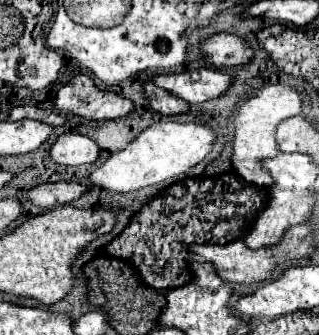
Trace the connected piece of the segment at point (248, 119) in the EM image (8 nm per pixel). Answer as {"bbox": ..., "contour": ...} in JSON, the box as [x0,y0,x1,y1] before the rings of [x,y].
{"bbox":[233,85,301,187],"contour":[[[269,85],[265,89],[261,89],[255,97],[247,99],[241,103],[239,111],[235,113],[235,139],[233,139],[233,167],[235,171],[249,183],[261,185],[261,187],[269,187],[273,185],[273,177],[269,175],[269,171],[263,165],[263,159],[267,157],[275,157],[279,153],[277,147],[277,139],[275,139],[275,131],[277,125],[289,117],[295,117],[301,113],[301,95],[297,93],[295,87],[291,85]]]}

